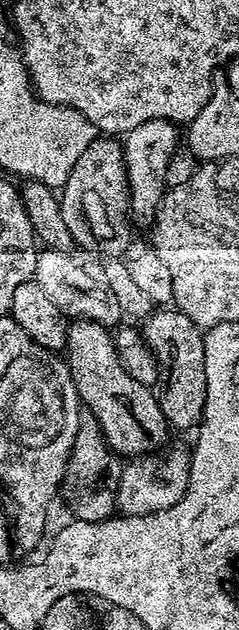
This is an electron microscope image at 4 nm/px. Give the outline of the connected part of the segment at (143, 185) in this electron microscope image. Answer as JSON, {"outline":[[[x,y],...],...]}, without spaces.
{"outline":[[[151,120],[142,122],[134,130],[130,130],[122,140],[125,164],[128,168],[129,206],[131,219],[137,225],[151,225],[156,218],[156,209],[164,198],[168,188],[166,182],[166,166],[170,166],[170,158],[182,144],[182,132],[177,125],[169,120]]]}

